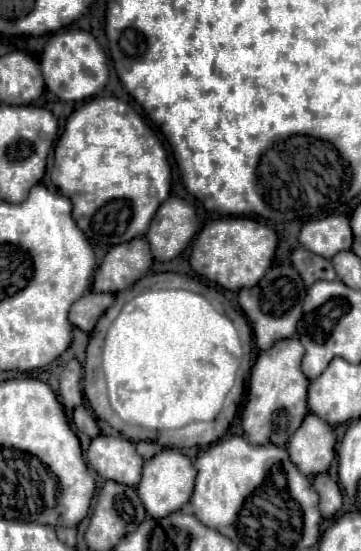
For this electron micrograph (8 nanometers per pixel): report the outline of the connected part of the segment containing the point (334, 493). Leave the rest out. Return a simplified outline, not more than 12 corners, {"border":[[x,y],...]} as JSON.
{"border":[[328,474],[314,478],[320,512],[332,518],[342,506],[342,492]]}

